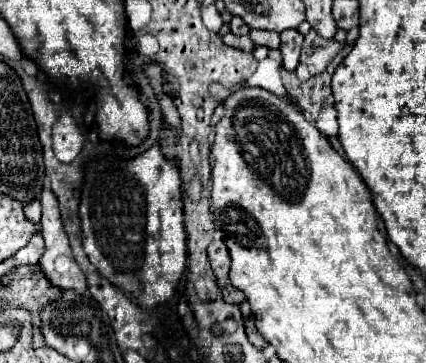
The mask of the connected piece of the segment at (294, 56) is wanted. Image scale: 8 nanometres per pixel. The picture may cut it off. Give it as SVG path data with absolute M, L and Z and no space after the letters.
M283 30L281 32L281 54L283 54L283 66L285 70L295 70L299 66L299 54L301 54L303 36L297 30Z

